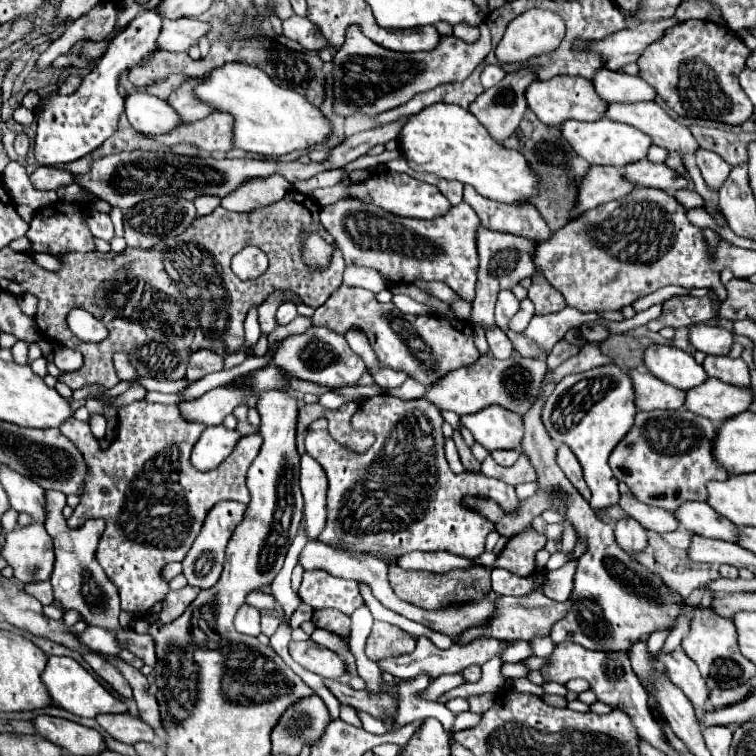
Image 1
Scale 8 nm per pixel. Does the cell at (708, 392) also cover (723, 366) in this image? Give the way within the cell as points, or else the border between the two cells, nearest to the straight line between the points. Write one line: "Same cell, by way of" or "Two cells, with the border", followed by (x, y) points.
Two cells, with the border (710, 378), (715, 378), (724, 381), (725, 383), (737, 384), (739, 387), (751, 386)

